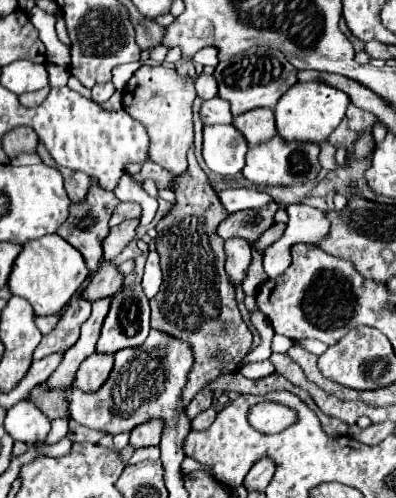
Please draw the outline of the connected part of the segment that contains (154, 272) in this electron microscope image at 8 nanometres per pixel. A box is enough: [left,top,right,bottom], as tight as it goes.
[142,244,162,298]

